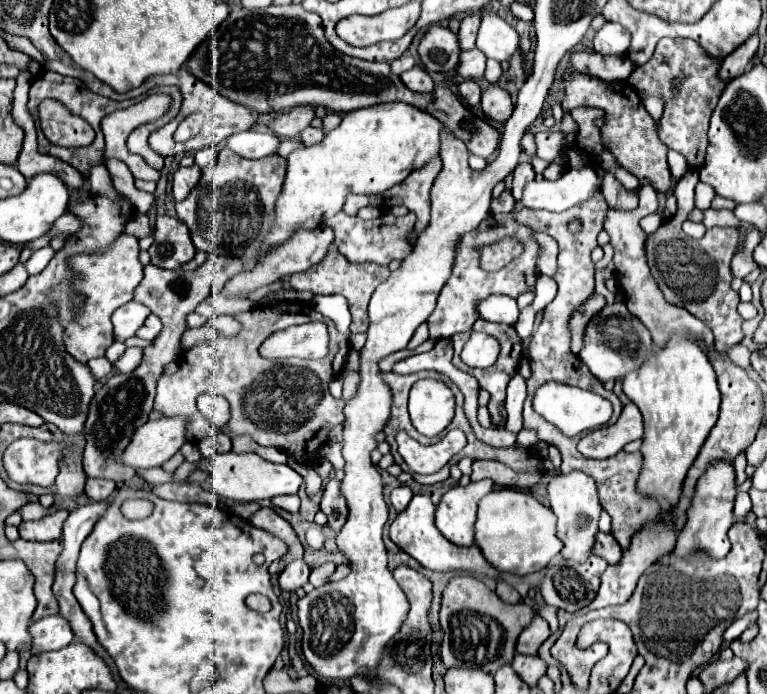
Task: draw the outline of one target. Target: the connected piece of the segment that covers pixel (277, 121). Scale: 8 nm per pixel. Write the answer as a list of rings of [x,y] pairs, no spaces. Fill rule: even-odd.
[[[298,106],[298,108],[290,108],[288,112],[278,114],[268,126],[274,130],[274,134],[278,138],[298,138],[298,134],[310,126],[314,118],[314,108],[312,106]]]

